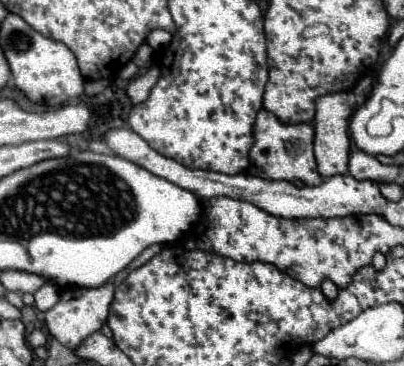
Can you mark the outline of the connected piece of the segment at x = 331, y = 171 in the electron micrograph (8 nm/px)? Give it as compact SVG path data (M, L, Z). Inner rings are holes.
M332 92L316 100L314 154L318 162L318 172L322 178L330 178L330 176L348 172L348 152L350 152L348 122L350 122L354 108L356 108L356 96L352 92Z

